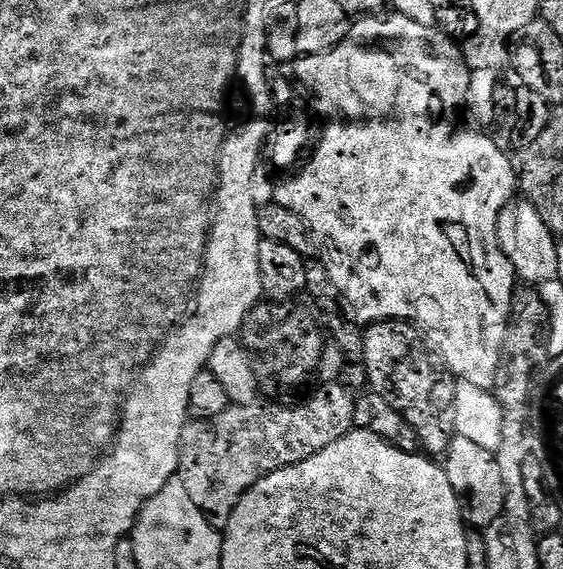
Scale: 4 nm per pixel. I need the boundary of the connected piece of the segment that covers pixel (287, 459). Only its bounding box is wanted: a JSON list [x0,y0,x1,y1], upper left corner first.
[179,385,357,528]

